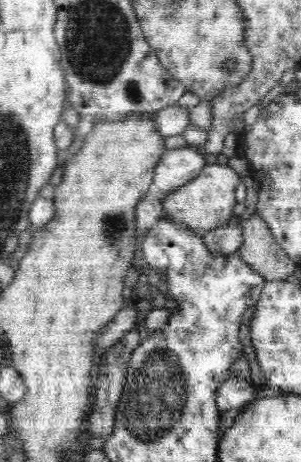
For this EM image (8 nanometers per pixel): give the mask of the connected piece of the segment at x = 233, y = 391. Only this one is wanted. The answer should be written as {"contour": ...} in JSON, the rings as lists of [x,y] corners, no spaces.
{"contour":[[[229,378],[217,389],[216,401],[218,408],[222,412],[227,410],[242,409],[247,404],[251,404],[255,396],[257,385],[251,380],[236,380]]]}

